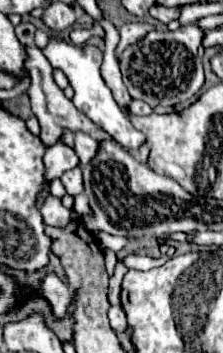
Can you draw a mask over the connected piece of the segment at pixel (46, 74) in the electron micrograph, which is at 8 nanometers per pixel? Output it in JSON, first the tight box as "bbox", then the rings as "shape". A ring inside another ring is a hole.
{"bbox":[24,46,108,148],"shape":[[[26,46],[24,50],[26,50],[26,54],[28,54],[24,66],[26,66],[26,70],[28,70],[30,76],[32,76],[32,84],[30,84],[28,96],[30,96],[30,102],[32,102],[32,112],[34,112],[34,116],[40,120],[40,128],[42,128],[40,140],[44,142],[44,146],[46,146],[46,148],[54,146],[64,128],[68,128],[68,130],[72,130],[72,132],[82,130],[82,132],[94,136],[96,140],[108,138],[106,132],[98,130],[98,126],[94,126],[94,122],[90,122],[90,120],[72,104],[72,100],[68,100],[68,98],[64,96],[64,92],[56,86],[56,82],[54,82],[54,78],[52,78],[52,66],[50,66],[50,62],[46,60],[46,56],[42,54],[42,50],[36,48],[36,46]]]}

